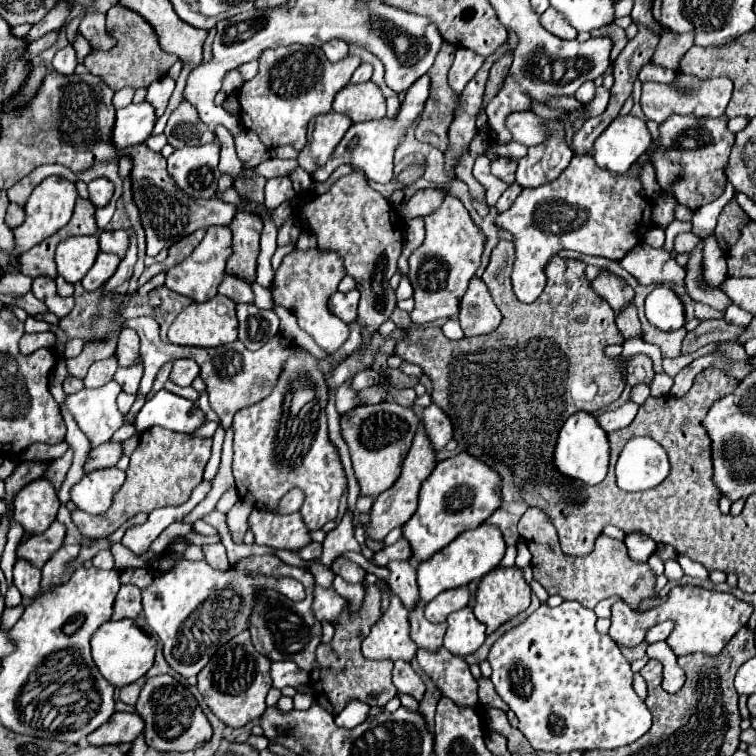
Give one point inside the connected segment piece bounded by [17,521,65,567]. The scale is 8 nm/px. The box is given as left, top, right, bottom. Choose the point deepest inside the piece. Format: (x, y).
(37, 549)

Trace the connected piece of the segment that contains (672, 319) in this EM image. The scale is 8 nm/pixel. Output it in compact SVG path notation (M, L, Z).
M657 285L647 295L645 315L649 323L661 331L675 331L685 323L683 303L667 285Z

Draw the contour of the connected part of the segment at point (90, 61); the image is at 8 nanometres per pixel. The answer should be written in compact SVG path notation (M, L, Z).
M115 5L107 11L107 33L115 37L115 49L111 51L91 51L87 55L83 65L89 69L89 73L103 77L103 81L113 89L119 91L121 87L149 87L153 81L159 81L167 75L171 65L175 63L175 55L165 53L159 49L159 37L155 37L155 29L139 17L139 13L131 9L123 9L123 5Z

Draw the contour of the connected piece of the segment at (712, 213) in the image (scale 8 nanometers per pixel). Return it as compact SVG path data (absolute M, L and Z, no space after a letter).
M727 181L725 191L723 191L723 195L721 195L719 199L715 199L715 201L703 205L703 207L699 207L699 209L695 211L695 215L693 215L693 233L695 233L695 235L699 235L699 237L703 239L703 237L707 237L707 235L715 229L715 223L717 223L719 213L721 213L721 209L727 205L727 201L733 197L733 193L735 193L735 189L733 189L733 185Z

